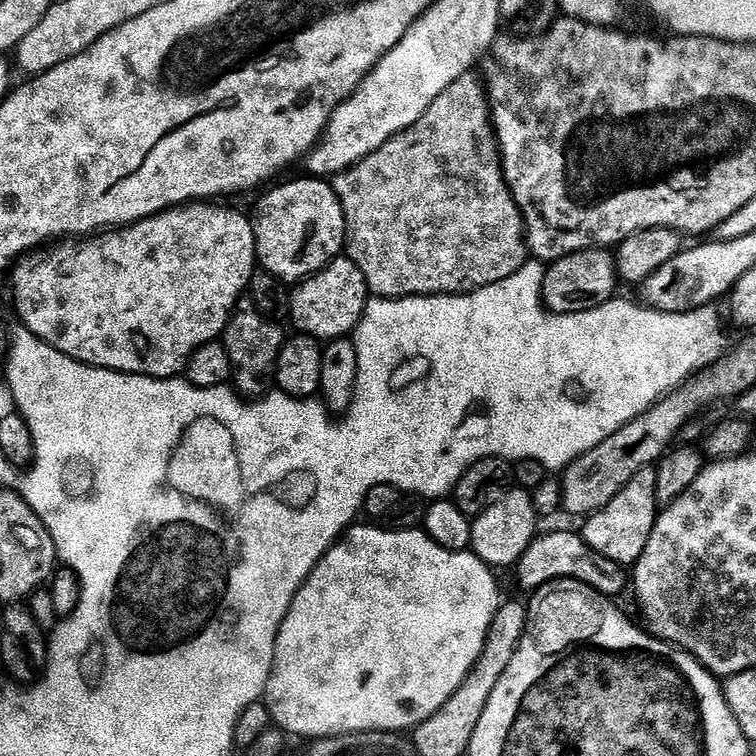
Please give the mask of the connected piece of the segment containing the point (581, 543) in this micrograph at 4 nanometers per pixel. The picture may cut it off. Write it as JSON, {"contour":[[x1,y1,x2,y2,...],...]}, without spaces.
{"contour":[[548,532,537,535,532,544,524,551,522,558,514,565,516,580,525,588,528,594,537,592,555,580,580,580,588,584,595,592,609,598,615,597,615,592,620,592,624,587,629,587,630,576,626,573,625,565,610,562,598,550,594,550,585,542,583,535,572,532]]}

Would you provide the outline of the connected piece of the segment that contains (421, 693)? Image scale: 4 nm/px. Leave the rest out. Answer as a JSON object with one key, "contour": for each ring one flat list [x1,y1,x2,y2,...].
{"contour":[[353,526,332,549,322,557,318,566,298,590,290,610,280,627,274,650,274,666,264,691,262,703,268,708,271,723,283,728,289,737,308,736,309,741,323,740,329,736,344,736,348,732,395,732,411,730,430,718,462,686,464,679,484,655,488,631,502,603,500,588,496,585,497,573,476,557,471,550,451,552,444,549,420,530,389,530,387,527]]}

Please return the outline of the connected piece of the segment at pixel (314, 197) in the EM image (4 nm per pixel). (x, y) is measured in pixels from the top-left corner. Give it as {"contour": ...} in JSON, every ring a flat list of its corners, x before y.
{"contour":[[307,179,288,180,270,189,251,217,259,267,285,282,299,282,321,272,346,248,344,215,336,191,327,179]]}

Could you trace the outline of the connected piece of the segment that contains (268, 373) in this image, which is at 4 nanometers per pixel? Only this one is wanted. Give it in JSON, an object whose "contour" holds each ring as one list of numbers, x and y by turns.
{"contour":[[240,306,228,317,228,324,222,333,222,343,226,354,230,354,232,367,231,383,237,393,248,398,259,398,264,395,264,383,273,379,276,370,276,358,280,347,284,345,286,332,275,320,268,320,251,306]]}

